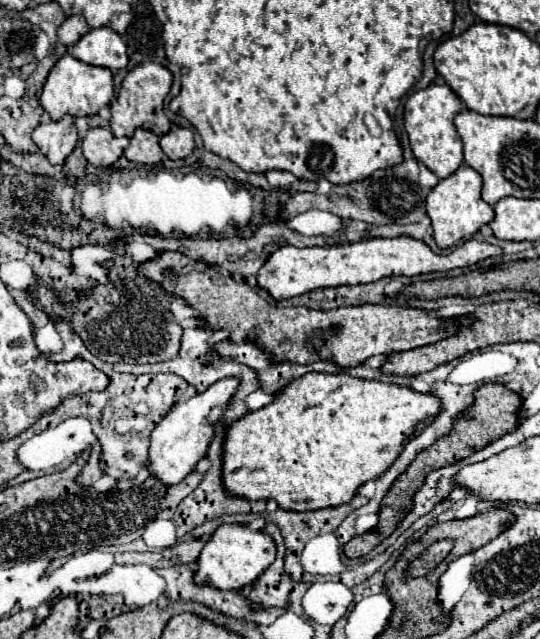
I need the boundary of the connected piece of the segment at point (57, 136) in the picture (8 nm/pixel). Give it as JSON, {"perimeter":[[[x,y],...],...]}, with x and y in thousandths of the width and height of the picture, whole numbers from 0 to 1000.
{"perimeter":[[[120,182],[106,191],[72,194],[61,203],[61,222],[94,257],[117,257],[146,222],[139,185]]]}

